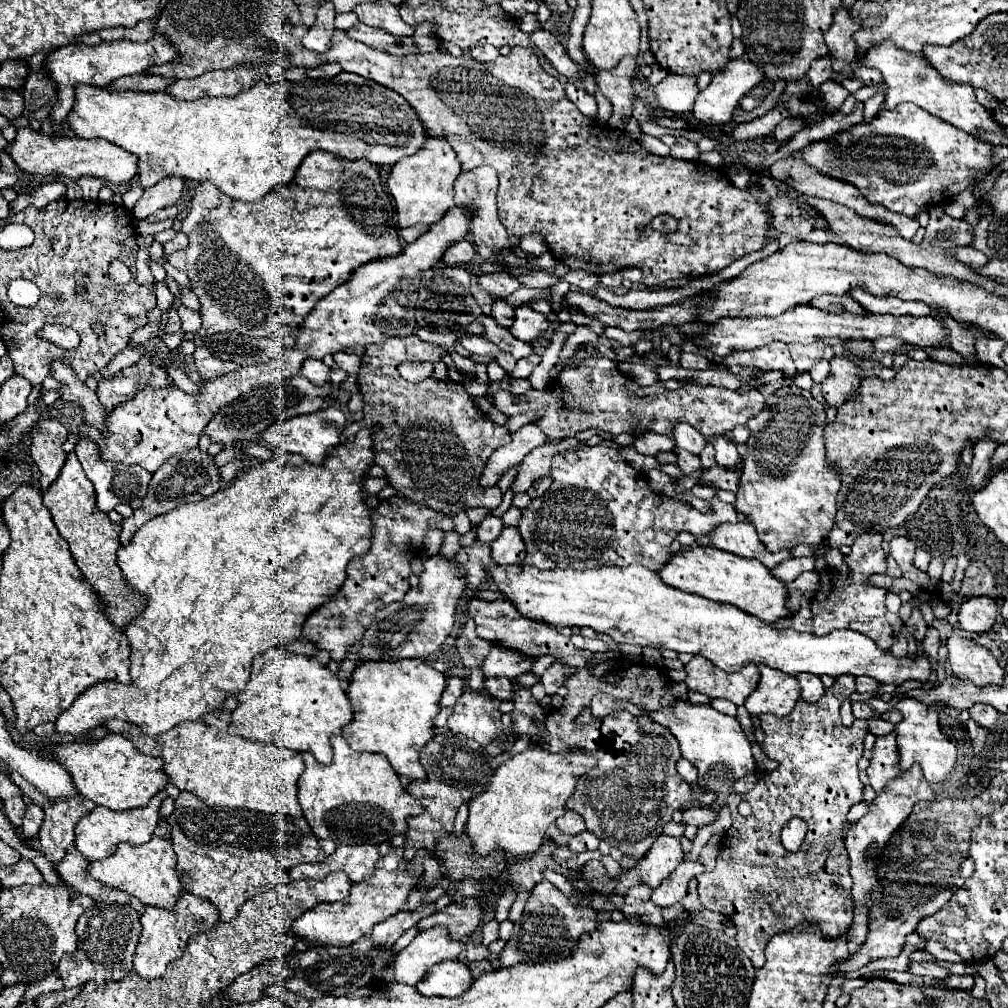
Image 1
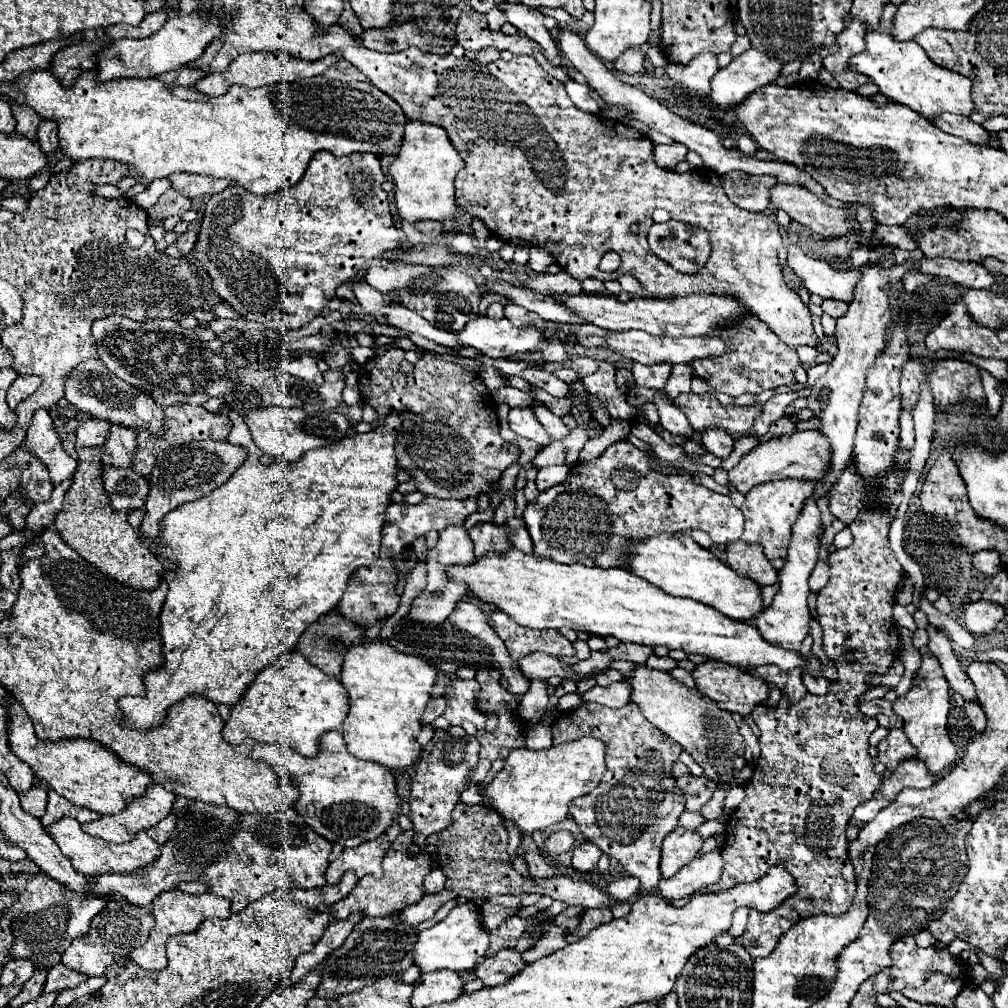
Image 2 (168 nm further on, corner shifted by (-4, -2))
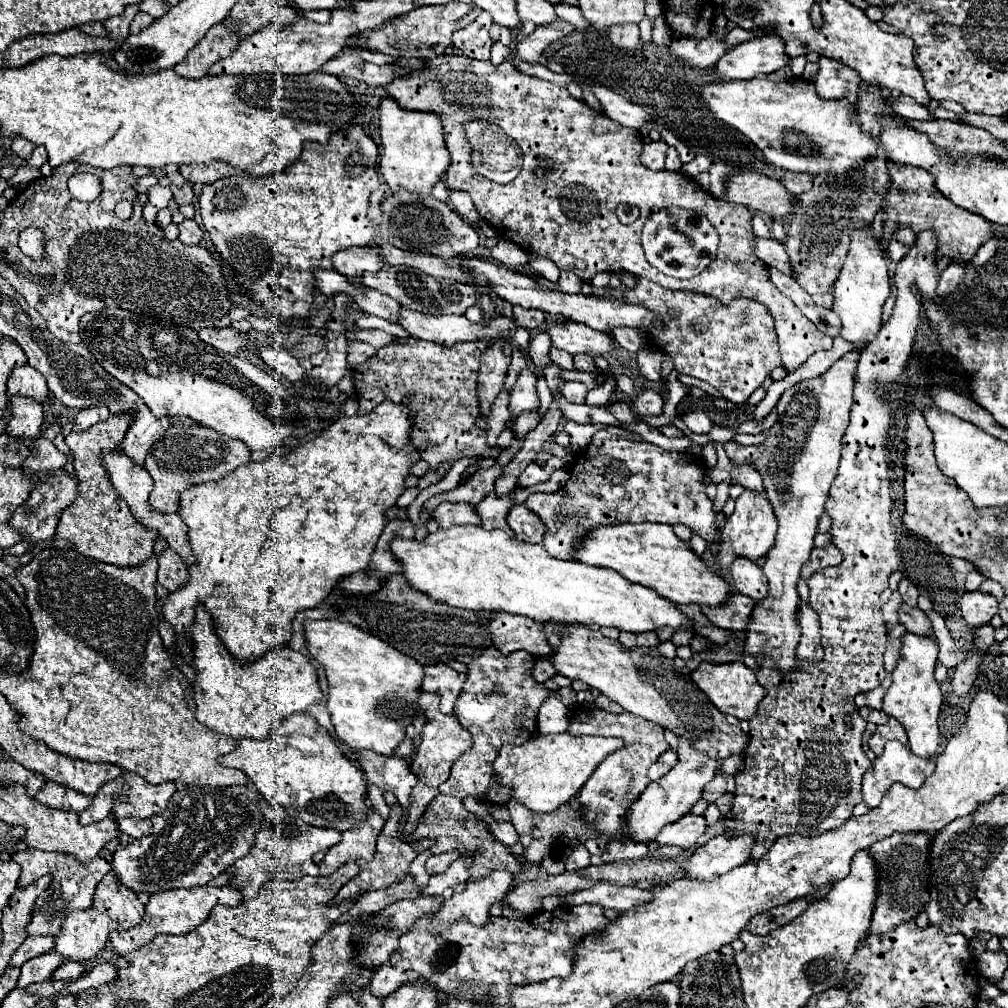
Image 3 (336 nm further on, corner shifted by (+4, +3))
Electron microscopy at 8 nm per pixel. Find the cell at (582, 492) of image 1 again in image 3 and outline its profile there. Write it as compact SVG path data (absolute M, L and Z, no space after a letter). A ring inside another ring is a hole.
M598 431L586 447L586 455L570 465L568 483L554 493L532 493L526 507L536 513L546 527L542 545L556 559L574 559L574 551L596 525L614 523L684 523L706 541L718 541L714 501L706 495L702 483L702 459L690 453L664 451L646 441L630 441ZM696 461L696 463L694 463Z

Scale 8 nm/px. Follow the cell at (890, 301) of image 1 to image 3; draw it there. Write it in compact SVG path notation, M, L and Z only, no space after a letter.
M756 239L756 255L766 263L776 267L778 271L792 275L792 265L788 265L788 255L786 249L780 241L776 239Z

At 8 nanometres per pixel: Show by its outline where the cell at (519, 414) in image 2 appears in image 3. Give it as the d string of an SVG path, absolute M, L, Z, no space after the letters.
M530 369L520 371L518 381L510 393L508 409L510 409L512 417L518 417L524 411L538 411L540 401L536 395L536 381L538 381L538 375L534 371L530 371Z

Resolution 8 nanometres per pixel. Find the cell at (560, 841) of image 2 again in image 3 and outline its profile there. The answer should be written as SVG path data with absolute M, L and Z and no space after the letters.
M534 839L530 843L530 847L524 851L524 857L526 857L528 863L540 863L542 857L544 857L544 845L542 845L542 841Z

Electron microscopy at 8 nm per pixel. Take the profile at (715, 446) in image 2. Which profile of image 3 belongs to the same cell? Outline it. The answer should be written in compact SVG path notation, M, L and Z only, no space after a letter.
M690 411L690 415L684 413L682 421L686 423L686 427L688 427L692 433L698 433L698 435L708 433L708 431L714 427L712 421L710 421L710 417L708 417L704 411Z

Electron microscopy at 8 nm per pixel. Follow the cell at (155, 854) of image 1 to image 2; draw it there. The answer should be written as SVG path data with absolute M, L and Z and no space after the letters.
M62 818L60 822L44 828L48 836L60 846L62 854L72 862L78 874L92 876L92 874L106 874L106 872L128 872L136 870L140 866L146 866L148 862L154 862L160 856L158 844L146 834L146 832L136 832L136 836L130 842L124 844L110 844L104 842L98 836L90 836L80 828L80 822L76 818Z

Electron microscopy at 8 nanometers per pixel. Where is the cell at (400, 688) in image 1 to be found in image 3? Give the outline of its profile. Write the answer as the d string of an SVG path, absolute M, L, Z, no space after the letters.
M306 621L304 631L310 655L326 669L326 707L336 739L352 751L368 749L380 755L394 755L394 749L406 735L406 725L420 715L418 695L424 667L346 621Z

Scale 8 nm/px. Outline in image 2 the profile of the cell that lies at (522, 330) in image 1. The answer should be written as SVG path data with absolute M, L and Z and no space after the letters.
M488 316L474 318L460 332L456 340L464 348L476 348L492 358L510 358L520 352L534 352L544 340L544 332L532 326L516 328L510 320L492 320Z

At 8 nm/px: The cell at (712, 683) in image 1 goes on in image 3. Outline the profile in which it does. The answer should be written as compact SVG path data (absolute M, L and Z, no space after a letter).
M702 661L698 665L698 669L690 673L690 677L722 713L730 713L738 719L750 719L756 713L756 705L764 697L764 689L756 681L756 675L752 673L752 669L748 669L740 661L734 661L734 663L708 663L708 661Z

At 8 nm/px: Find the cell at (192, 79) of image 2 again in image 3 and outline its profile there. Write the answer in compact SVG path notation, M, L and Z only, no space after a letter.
M226 23L214 25L208 35L188 53L188 57L174 67L174 71L186 79L200 79L216 61L232 55L238 45L238 37L226 27Z

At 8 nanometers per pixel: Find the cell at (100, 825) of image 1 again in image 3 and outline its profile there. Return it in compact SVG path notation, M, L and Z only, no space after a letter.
M124 771L122 775L124 777L118 777L118 779L110 781L110 783L106 783L96 793L96 797L92 799L92 805L84 813L80 813L80 823L82 825L90 825L90 823L102 821L106 817L112 817L112 819L122 819L122 817L144 819L144 817L152 817L152 815L162 813L166 809L168 799L176 791L172 781L166 781L166 783L160 783L160 785L150 785L144 777L140 777L140 775L132 773L132 771Z

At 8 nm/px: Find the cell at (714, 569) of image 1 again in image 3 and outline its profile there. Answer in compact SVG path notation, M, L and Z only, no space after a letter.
M662 523L600 525L586 535L576 559L586 565L614 569L628 581L650 587L678 605L696 603L700 607L720 607L732 597L730 583L714 573L670 525Z

